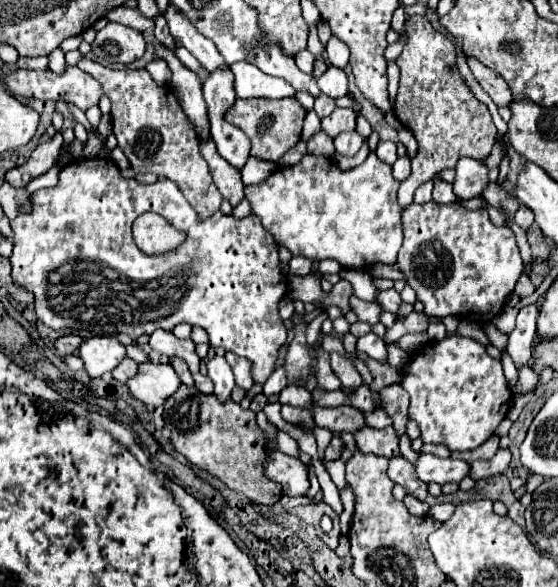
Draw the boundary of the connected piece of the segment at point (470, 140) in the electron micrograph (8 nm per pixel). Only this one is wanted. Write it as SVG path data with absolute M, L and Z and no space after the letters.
M411 16L405 26L409 40L399 56L401 80L394 113L397 120L415 134L419 152L411 160L411 176L399 186L401 208L413 202L413 192L419 184L431 180L445 168L453 168L459 158L469 156L475 160L485 160L491 154L497 134L489 108L475 98L475 94L459 74L455 46L443 34L433 30L425 16Z

